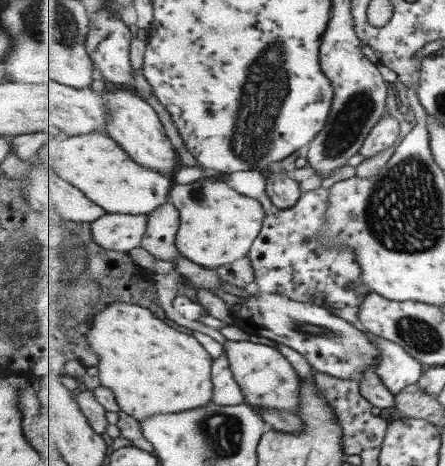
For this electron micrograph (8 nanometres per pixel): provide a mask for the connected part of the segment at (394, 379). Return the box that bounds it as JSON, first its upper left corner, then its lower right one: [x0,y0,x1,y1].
[364,329,426,396]

